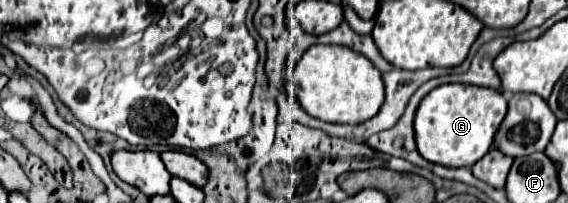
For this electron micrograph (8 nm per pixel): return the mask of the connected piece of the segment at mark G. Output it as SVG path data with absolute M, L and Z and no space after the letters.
M441 85L429 91L415 113L415 137L417 151L429 163L449 167L475 165L493 145L495 131L507 113L507 99L501 91L473 87L473 85Z

